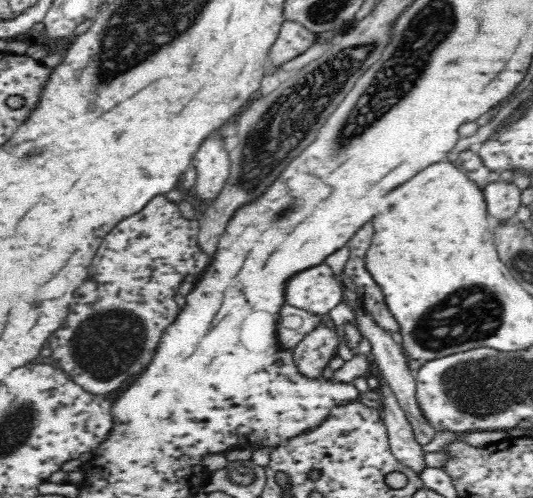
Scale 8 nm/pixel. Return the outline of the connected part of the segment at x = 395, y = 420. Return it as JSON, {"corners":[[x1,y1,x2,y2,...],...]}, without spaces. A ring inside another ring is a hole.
{"corners":[[363,338,356,352,364,354,368,360,370,367,367,376,373,376,379,382,379,396,381,398,378,402,379,406,383,408,381,416,383,416,385,426,387,427,391,451,393,451,395,458,399,462,409,465,418,474,422,468,426,467,422,445,415,440,411,425,404,411,400,408,399,401,397,401,391,385,387,383,387,379,383,377,379,365,375,363,371,343,366,338]]}

